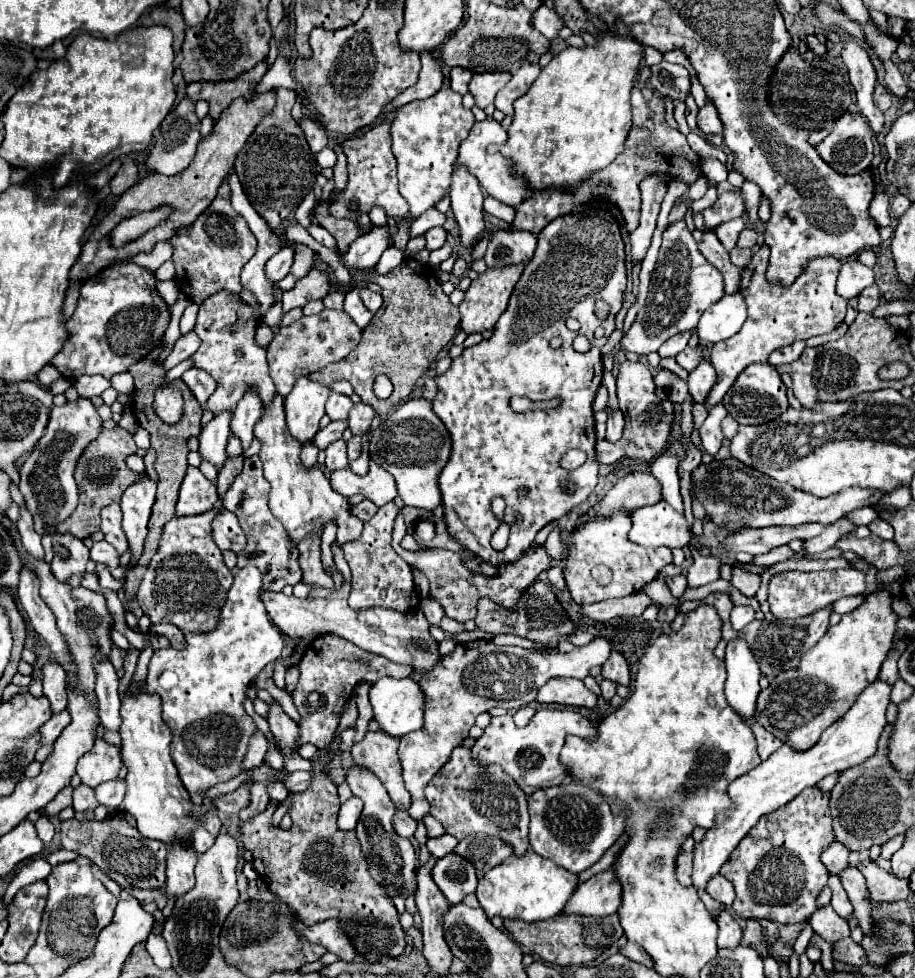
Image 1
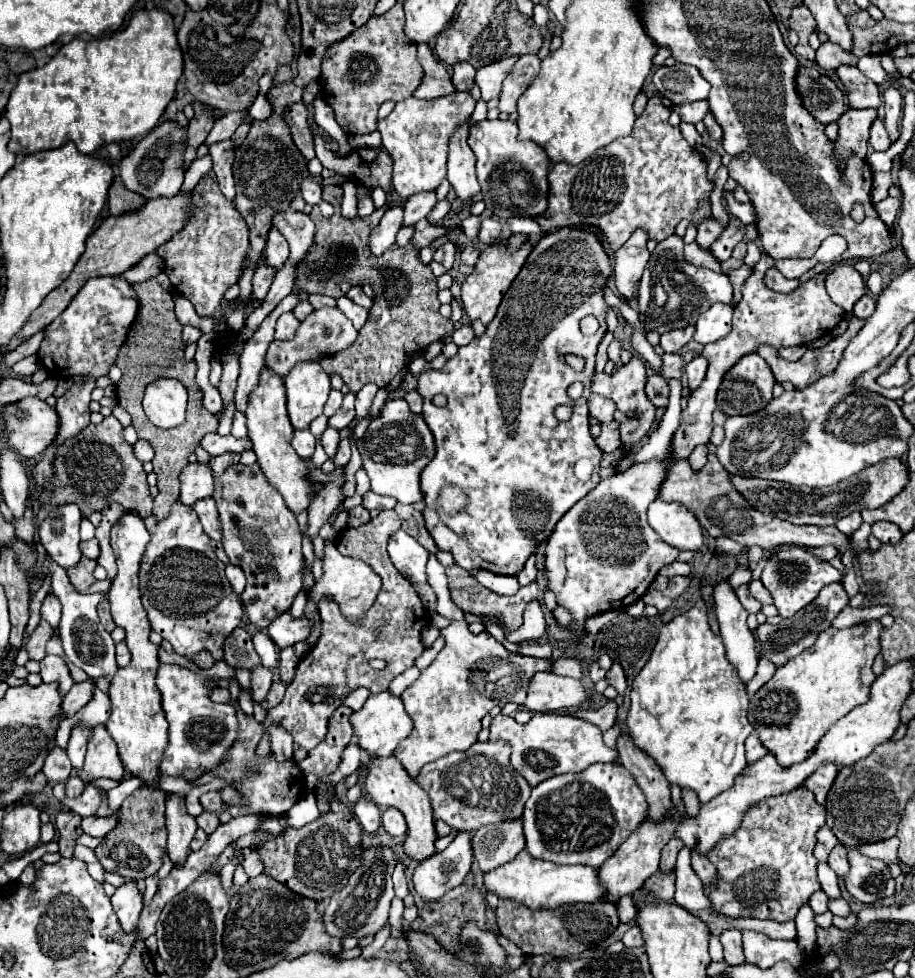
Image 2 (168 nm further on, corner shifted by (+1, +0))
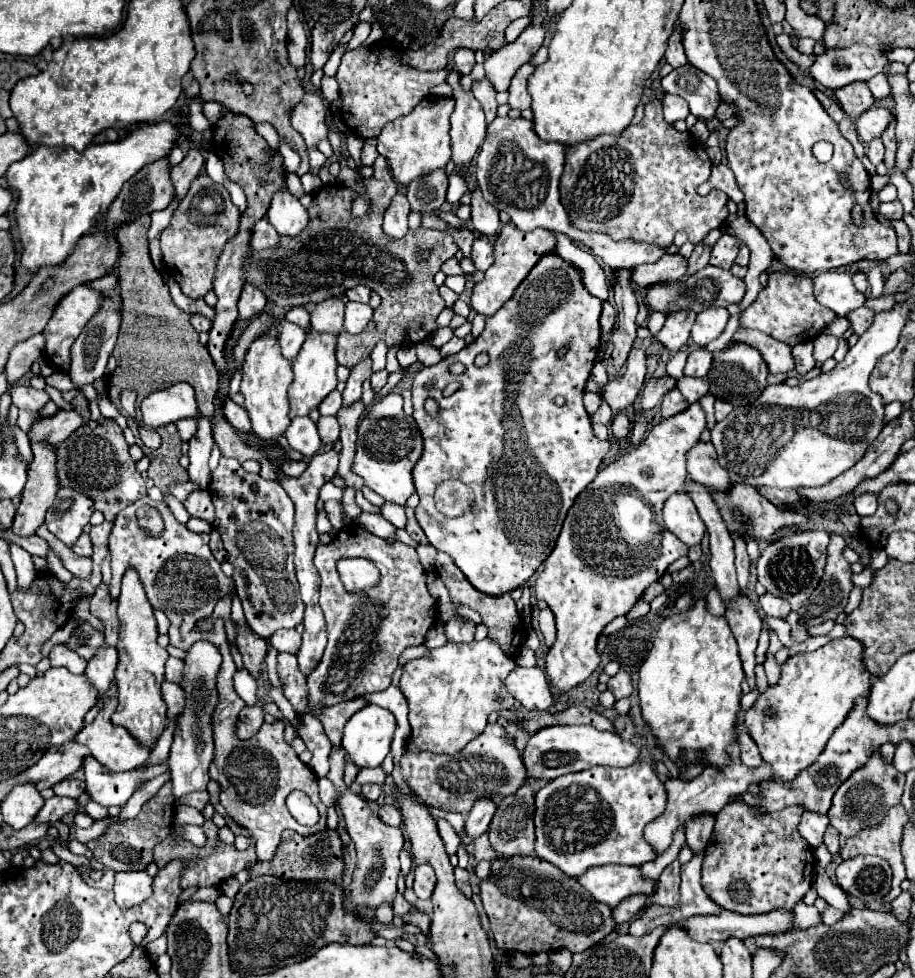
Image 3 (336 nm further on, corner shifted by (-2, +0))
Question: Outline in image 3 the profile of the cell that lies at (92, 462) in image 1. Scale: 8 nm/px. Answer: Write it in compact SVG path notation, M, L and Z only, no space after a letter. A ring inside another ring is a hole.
M101 420L95 428L79 428L73 436L57 444L57 478L61 486L77 488L87 496L93 496L95 508L103 512L105 520L113 522L117 514L139 498L147 496L145 480L135 470L135 462L129 456L129 446L123 438L123 430L115 420Z

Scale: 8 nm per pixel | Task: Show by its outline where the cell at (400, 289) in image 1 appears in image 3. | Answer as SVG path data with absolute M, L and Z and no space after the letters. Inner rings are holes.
M379 156L373 164L373 178L365 180L365 198L371 202L369 210L365 216L355 218L351 214L351 204L357 198L357 194L353 190L349 190L343 184L329 184L323 186L315 196L313 196L313 204L309 210L309 224L305 228L305 232L301 232L299 236L291 238L291 236L281 236L279 244L275 248L269 250L261 250L249 252L249 258L245 260L245 282L257 286L265 298L273 304L277 304L279 308L293 308L293 306L303 306L307 302L321 302L325 298L331 296L341 296L341 292L345 292L349 288L349 284L367 284L373 292L377 292L383 300L383 318L381 324L375 324L375 328L365 328L361 334L353 336L347 332L341 332L337 336L337 360L339 364L353 368L365 354L369 354L373 350L373 346L379 340L385 340L389 346L397 344L397 346L407 346L407 344L419 344L423 340L427 340L427 336L433 334L433 330L437 330L437 316L439 312L445 308L443 298L437 292L437 286L433 282L433 276L439 272L441 264L449 258L455 256L457 252L457 244L455 240L447 234L447 232L439 232L439 230L425 230L425 228L417 228L411 230L409 234L405 234L401 240L393 240L389 236L385 236L381 224L383 224L383 206L387 206L391 202L391 198L397 194L397 184L387 168L387 160L383 156ZM419 250L429 250L431 256L425 262L417 262L415 254Z

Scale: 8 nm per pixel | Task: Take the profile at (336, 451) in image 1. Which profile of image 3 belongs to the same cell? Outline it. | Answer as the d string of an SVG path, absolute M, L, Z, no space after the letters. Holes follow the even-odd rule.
M321 416L317 420L317 430L319 430L323 444L333 444L339 438L339 424L335 416Z

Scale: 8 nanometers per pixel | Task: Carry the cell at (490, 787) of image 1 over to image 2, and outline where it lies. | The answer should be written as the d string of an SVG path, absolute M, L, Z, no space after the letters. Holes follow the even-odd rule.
M476 742L464 752L452 752L442 760L426 764L418 784L430 796L434 818L444 820L454 832L476 832L480 826L504 820L520 820L530 796L530 784L510 768L506 744Z

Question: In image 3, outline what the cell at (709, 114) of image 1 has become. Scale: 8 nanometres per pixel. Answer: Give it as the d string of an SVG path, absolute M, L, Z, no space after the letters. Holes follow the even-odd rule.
M665 94L663 96L663 114L665 114L665 122L673 124L677 120L685 120L689 114L689 108L685 104L685 100L681 100L681 96L673 96L673 94Z

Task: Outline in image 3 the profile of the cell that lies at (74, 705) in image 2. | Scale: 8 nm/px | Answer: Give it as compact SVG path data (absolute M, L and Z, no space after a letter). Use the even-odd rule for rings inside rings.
M103 644L103 648L97 652L97 656L91 656L85 676L93 682L93 686L99 690L99 694L103 694L105 688L109 688L109 684L113 680L115 664L117 664L117 650L109 644Z

